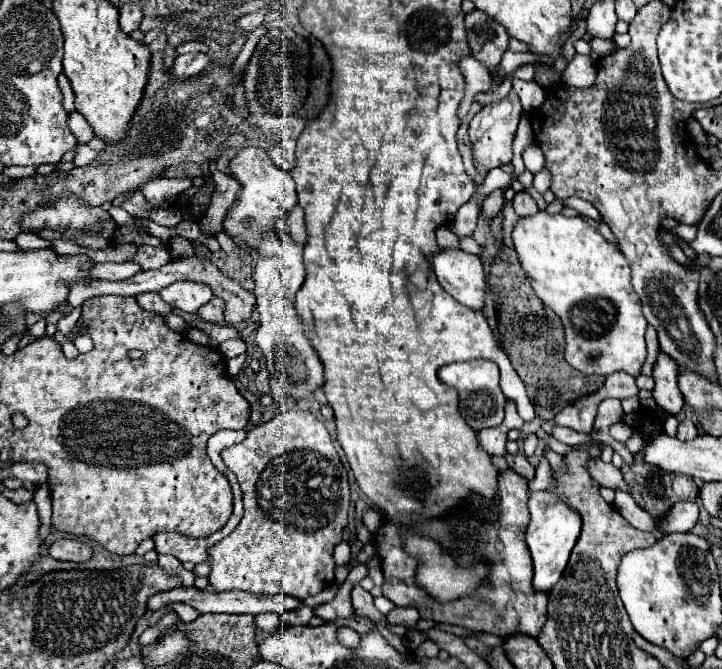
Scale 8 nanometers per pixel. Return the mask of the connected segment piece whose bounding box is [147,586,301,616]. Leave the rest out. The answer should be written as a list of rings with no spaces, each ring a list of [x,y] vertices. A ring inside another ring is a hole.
[[[179,586],[175,590],[167,590],[167,592],[157,592],[153,594],[149,600],[147,600],[147,606],[153,608],[153,610],[159,610],[163,606],[171,606],[175,602],[183,602],[187,606],[193,606],[195,610],[199,610],[201,614],[203,612],[223,612],[223,614],[259,614],[259,612],[275,612],[275,614],[283,614],[287,610],[293,610],[297,606],[301,606],[301,602],[293,596],[287,596],[287,594],[273,594],[273,596],[267,596],[267,594],[245,594],[245,592],[207,592],[207,590],[199,590],[199,588],[185,588],[185,586]]]

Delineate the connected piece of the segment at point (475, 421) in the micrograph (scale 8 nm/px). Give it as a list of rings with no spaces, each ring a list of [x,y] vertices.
[[[465,360],[465,362],[457,362],[457,364],[447,364],[447,366],[439,368],[439,378],[459,392],[461,414],[471,428],[483,430],[483,428],[499,426],[503,422],[503,406],[505,406],[507,398],[503,396],[503,392],[499,388],[499,368],[495,362]]]

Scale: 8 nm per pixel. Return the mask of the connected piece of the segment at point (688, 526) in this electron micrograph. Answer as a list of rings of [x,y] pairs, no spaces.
[[[677,502],[677,506],[669,510],[669,518],[665,518],[665,522],[657,522],[657,528],[665,534],[691,532],[693,526],[697,524],[697,518],[699,518],[699,508],[695,502]]]

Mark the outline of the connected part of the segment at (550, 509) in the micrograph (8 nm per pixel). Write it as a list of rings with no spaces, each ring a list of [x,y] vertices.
[[[533,492],[529,498],[529,512],[531,512],[531,522],[527,526],[525,536],[527,536],[527,546],[531,550],[533,568],[535,568],[533,586],[541,592],[549,592],[561,578],[569,554],[581,534],[581,516],[577,514],[577,510],[557,500],[553,492]]]

